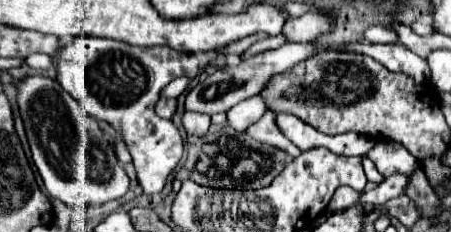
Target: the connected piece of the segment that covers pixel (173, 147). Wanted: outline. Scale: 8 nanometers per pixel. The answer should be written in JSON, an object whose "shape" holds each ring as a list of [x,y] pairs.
{"shape":[[[76,37],[70,45],[62,47],[58,53],[58,83],[62,85],[62,89],[66,93],[70,93],[84,109],[84,113],[96,121],[106,121],[110,123],[116,133],[122,137],[122,141],[126,143],[132,161],[134,161],[134,169],[136,169],[136,177],[138,183],[142,187],[144,193],[160,193],[166,185],[168,175],[176,169],[178,161],[182,159],[184,153],[184,141],[182,135],[178,131],[178,127],[174,127],[172,121],[160,119],[154,111],[156,101],[160,99],[162,89],[176,77],[188,75],[194,77],[198,75],[198,57],[194,53],[182,53],[176,51],[172,47],[134,47],[128,45],[124,41],[116,41],[116,39],[106,39],[106,37]]]}

